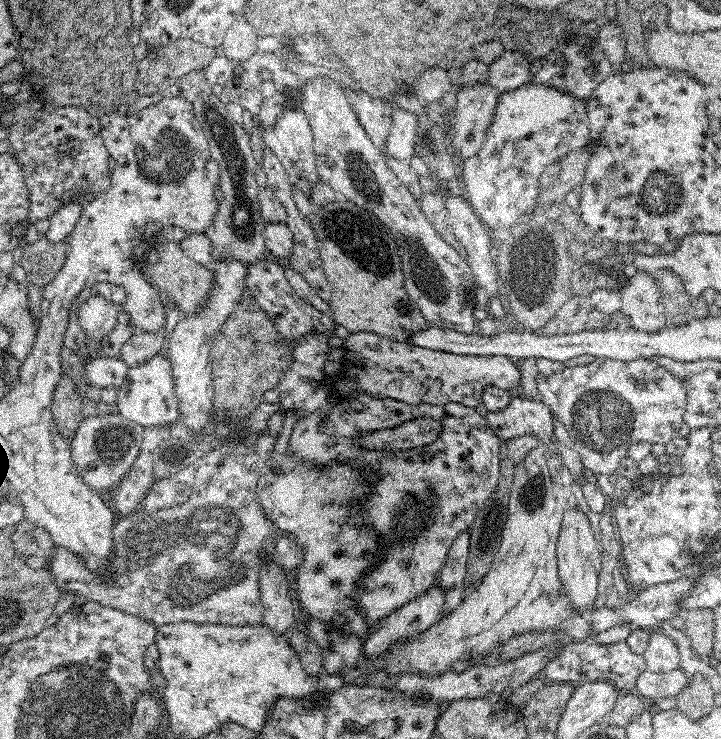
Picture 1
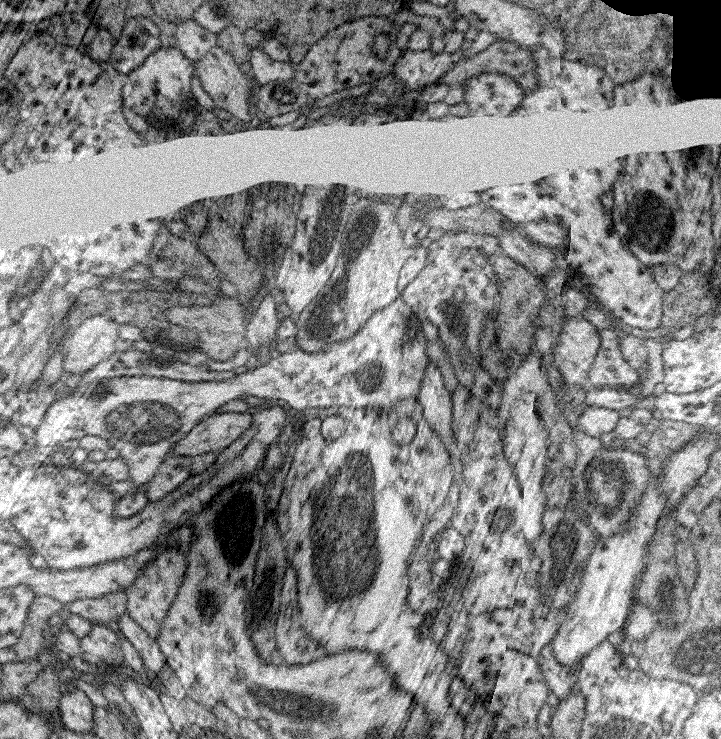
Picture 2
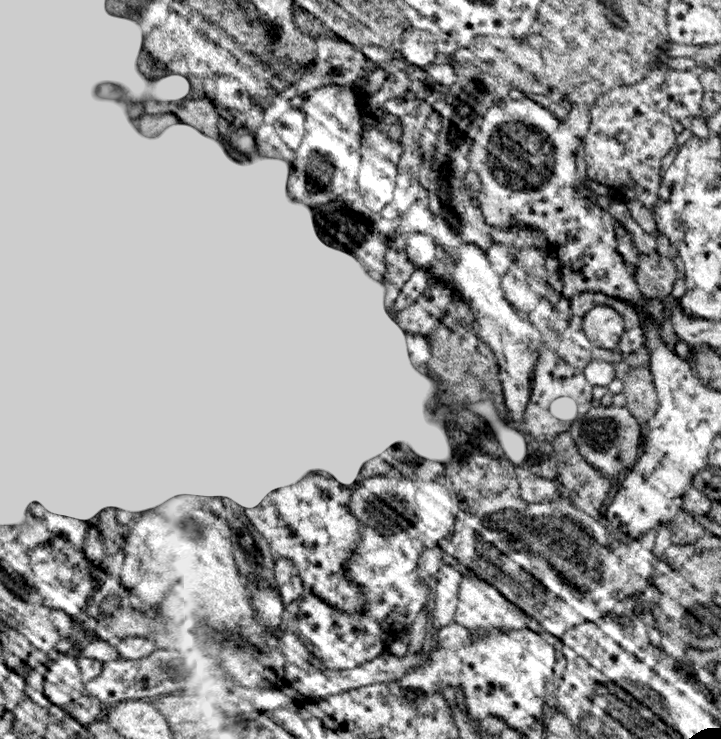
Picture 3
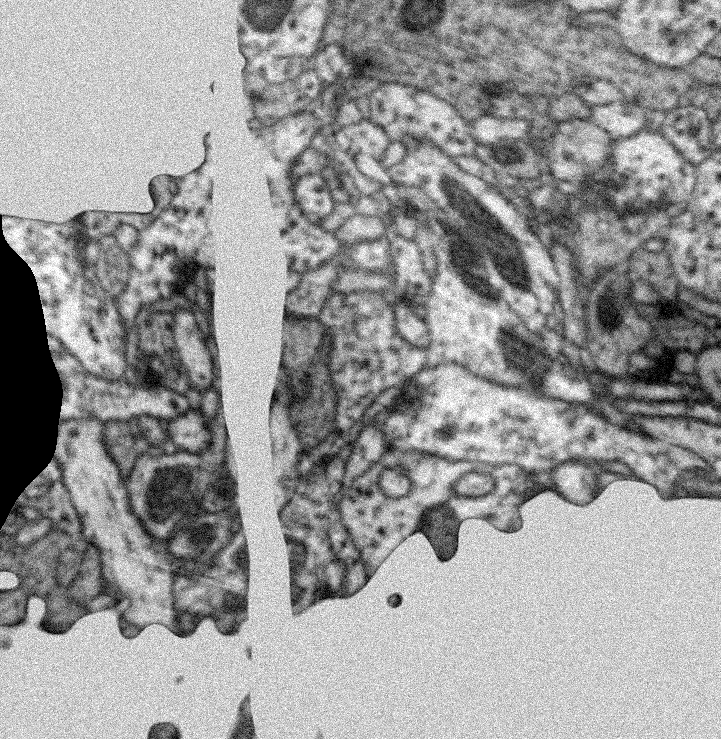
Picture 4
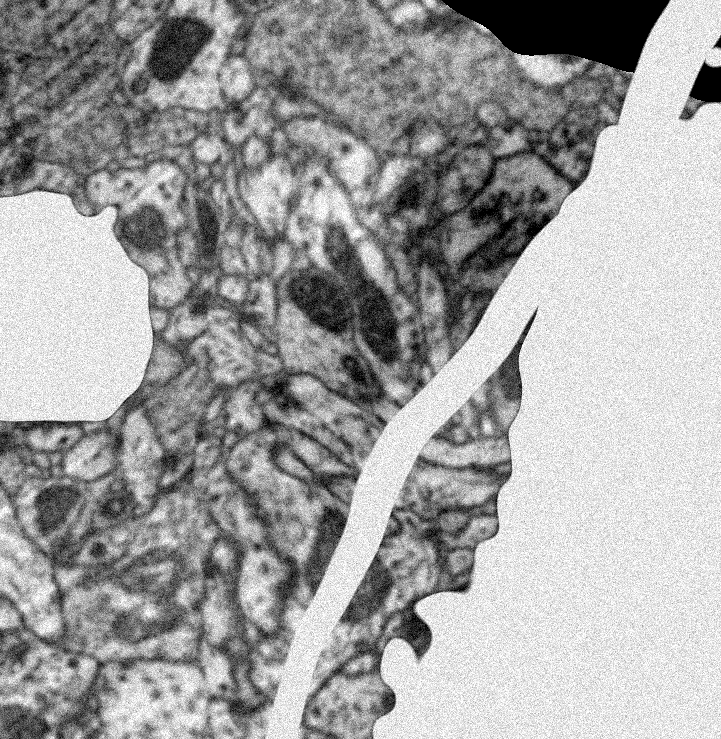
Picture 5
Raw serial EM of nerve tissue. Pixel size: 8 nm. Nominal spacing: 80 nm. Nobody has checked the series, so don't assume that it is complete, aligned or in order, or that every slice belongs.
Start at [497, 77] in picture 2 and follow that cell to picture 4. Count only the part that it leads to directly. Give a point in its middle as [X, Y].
[313, 195]

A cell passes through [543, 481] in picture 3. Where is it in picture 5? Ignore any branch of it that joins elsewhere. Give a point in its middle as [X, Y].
[104, 547]

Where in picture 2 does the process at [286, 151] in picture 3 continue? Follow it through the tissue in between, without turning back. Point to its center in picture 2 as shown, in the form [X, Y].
[261, 69]

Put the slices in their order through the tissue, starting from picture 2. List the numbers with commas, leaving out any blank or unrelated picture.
2, 4, 5, 1, 3

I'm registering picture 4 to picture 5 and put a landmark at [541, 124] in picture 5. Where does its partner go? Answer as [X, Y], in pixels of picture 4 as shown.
[660, 106]

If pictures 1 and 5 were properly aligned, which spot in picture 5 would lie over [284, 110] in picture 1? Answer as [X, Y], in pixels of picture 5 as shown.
[272, 161]

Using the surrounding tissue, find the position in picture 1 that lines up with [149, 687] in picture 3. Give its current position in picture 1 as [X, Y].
[583, 671]

